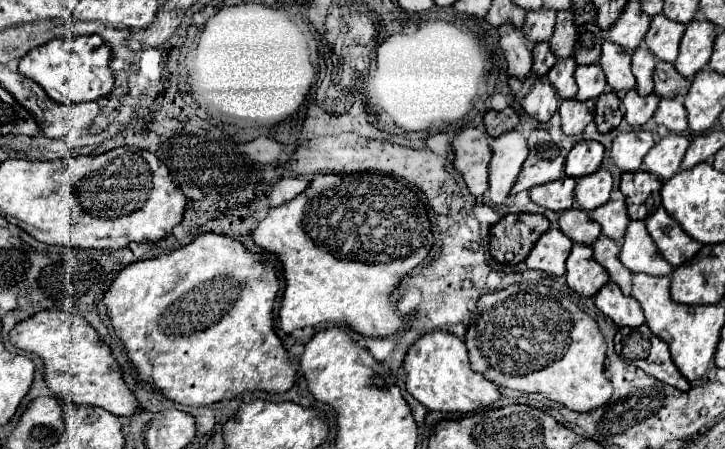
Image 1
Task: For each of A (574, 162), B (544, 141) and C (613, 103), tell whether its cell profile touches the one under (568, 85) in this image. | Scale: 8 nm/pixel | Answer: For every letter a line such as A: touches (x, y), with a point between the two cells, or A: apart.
A: apart
B: apart
C: apart

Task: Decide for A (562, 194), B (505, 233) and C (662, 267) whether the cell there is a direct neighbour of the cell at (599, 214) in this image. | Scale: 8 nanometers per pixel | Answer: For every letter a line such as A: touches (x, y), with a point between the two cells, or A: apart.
A: apart
B: apart
C: touches (625, 231)

